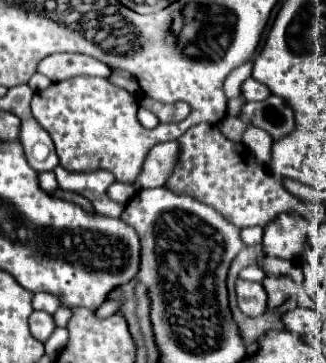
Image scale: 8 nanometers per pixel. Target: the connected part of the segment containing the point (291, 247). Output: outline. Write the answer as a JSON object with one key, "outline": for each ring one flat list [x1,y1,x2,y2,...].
{"outline":[[279,216,279,220,271,220,263,236,265,254,287,258,299,264,301,250,307,238,307,228,309,220,303,220,303,216]]}

